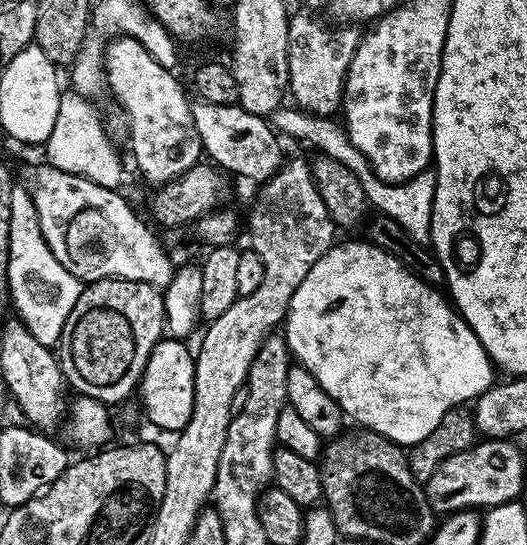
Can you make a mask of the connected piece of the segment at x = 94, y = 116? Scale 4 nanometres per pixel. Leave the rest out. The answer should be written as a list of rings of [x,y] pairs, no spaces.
[[[66,89],[61,92],[58,118],[53,132],[44,144],[47,162],[49,166],[62,169],[63,172],[84,176],[103,188],[117,190],[121,186],[122,165],[94,104],[96,103],[76,90]]]

